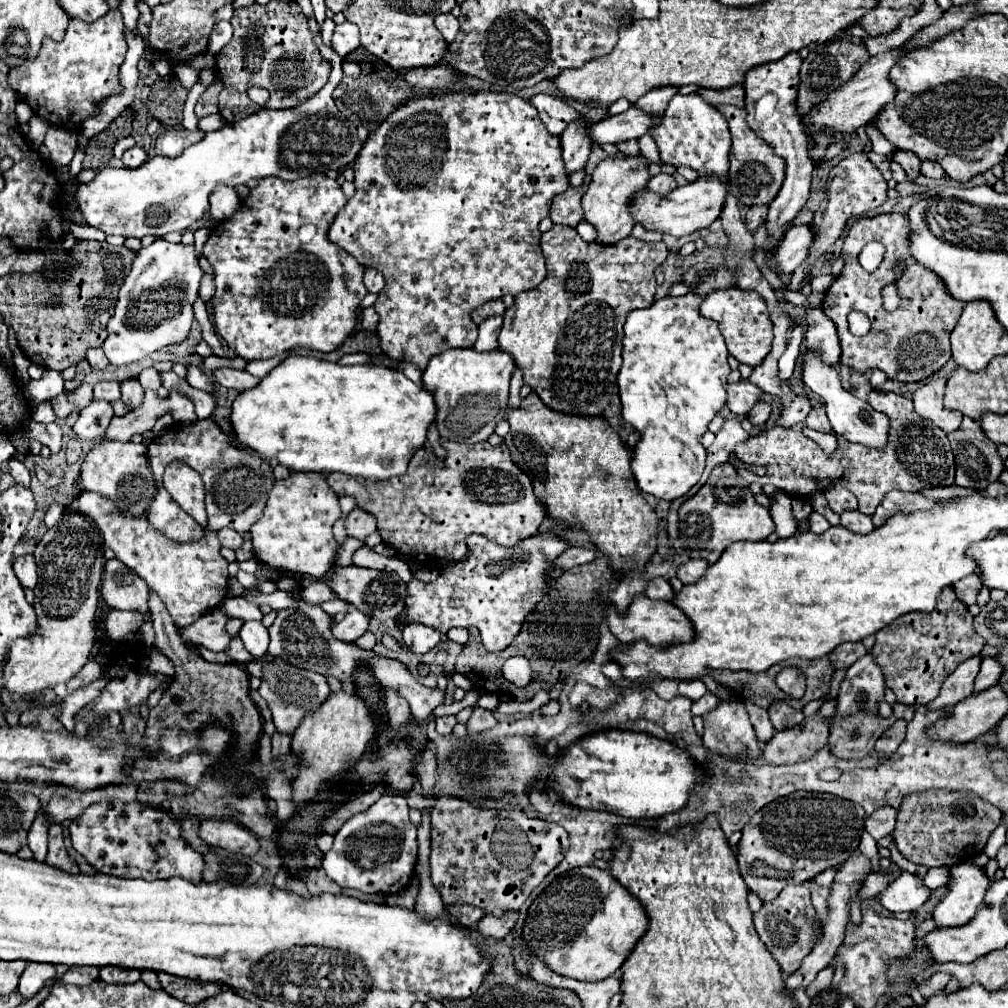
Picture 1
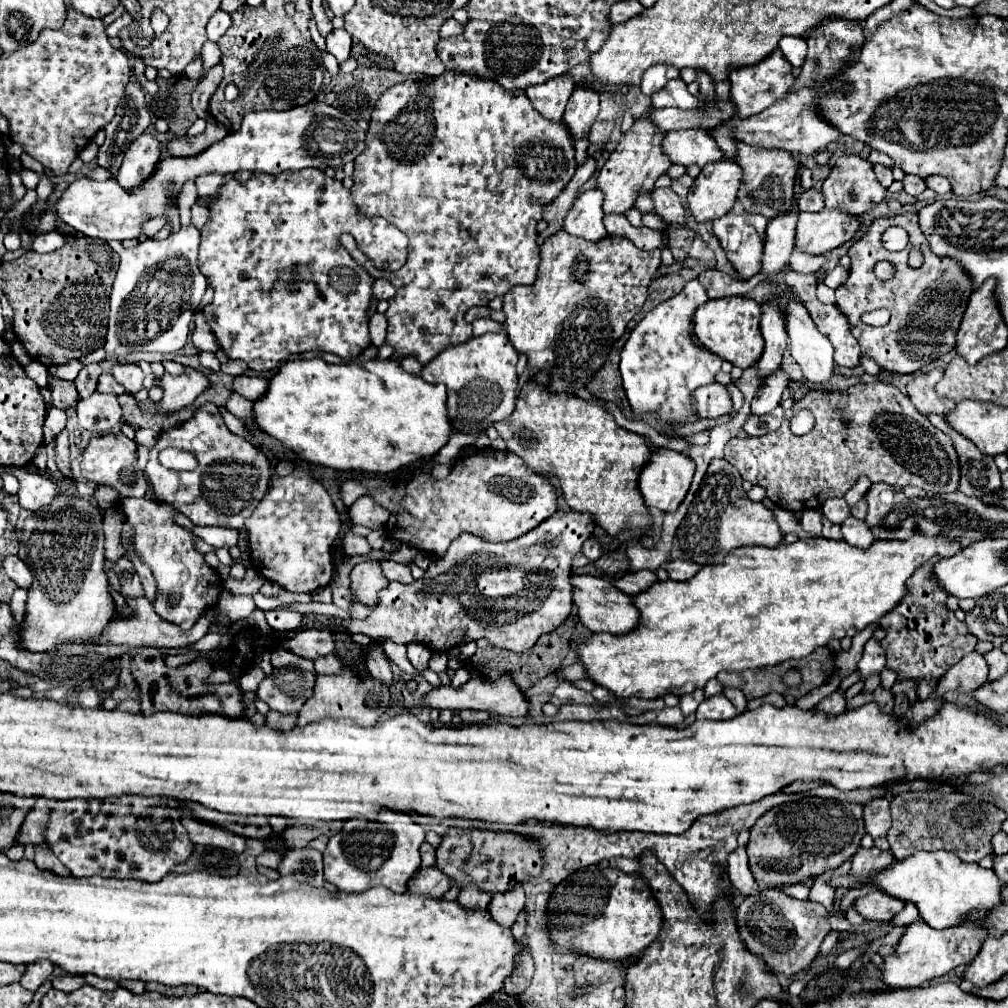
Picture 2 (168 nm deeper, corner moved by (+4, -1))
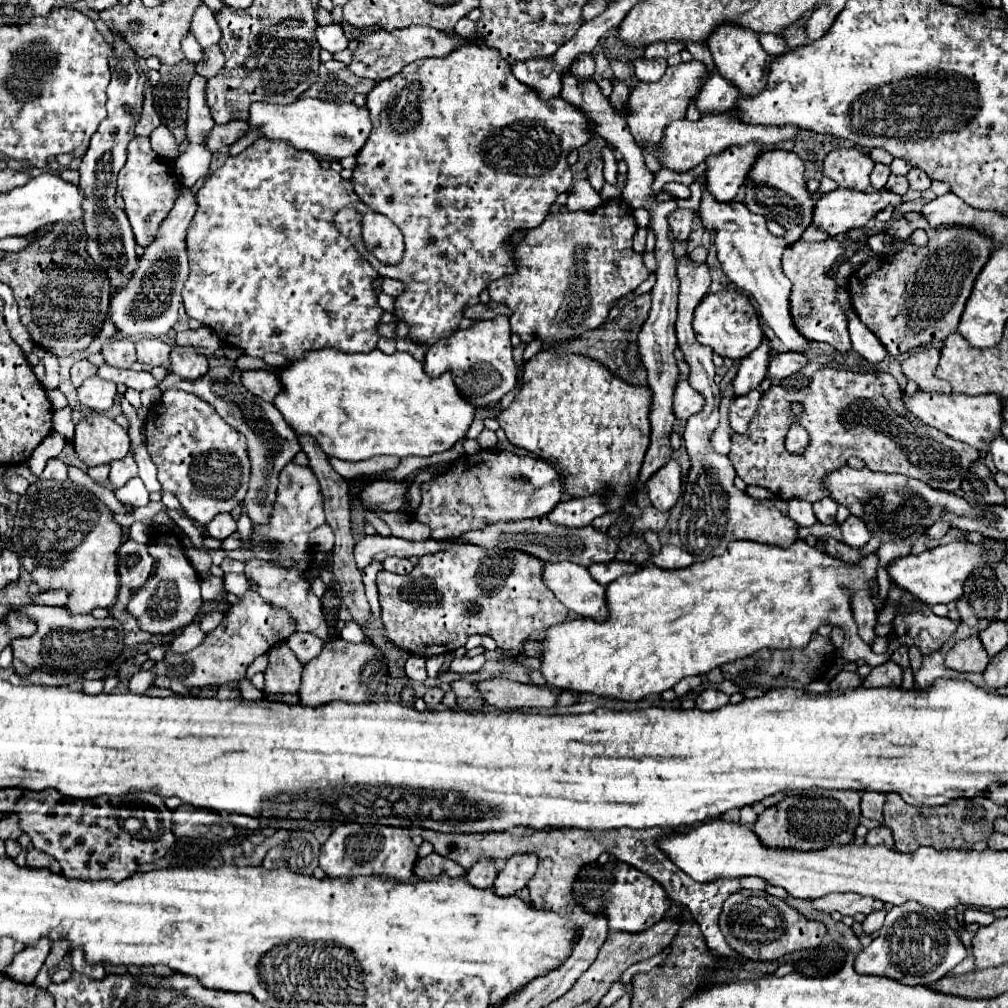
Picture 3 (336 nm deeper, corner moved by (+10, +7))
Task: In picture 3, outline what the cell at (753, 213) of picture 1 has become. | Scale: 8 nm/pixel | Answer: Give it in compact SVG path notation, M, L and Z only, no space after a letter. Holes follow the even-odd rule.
M703 190L699 216L703 220L703 226L707 230L715 230L715 246L717 246L717 258L721 262L723 272L759 306L759 312L767 326L775 332L775 336L783 342L785 350L793 352L805 352L813 342L807 340L797 328L795 320L791 316L791 282L781 270L781 254L787 246L785 238L777 238L767 230L767 218L761 214L753 214L745 208L743 202L731 200L725 204L717 204L709 192Z

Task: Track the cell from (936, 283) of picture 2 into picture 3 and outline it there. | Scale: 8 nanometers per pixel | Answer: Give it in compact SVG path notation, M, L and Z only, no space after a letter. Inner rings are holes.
M919 212L903 214L885 230L885 234L905 240L905 248L891 256L867 260L867 274L859 278L859 288L849 294L859 320L881 340L887 354L899 356L913 348L945 340L957 330L973 282L989 260L993 244L989 244L985 236L977 236L977 232L929 228ZM917 228L923 228L929 236L925 248L917 248L909 242L911 232Z

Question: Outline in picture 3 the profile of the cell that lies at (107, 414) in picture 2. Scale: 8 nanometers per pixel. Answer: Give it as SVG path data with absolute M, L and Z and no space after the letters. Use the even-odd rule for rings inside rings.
M99 376L87 378L79 388L77 388L79 402L95 412L107 412L117 396L117 386L109 380L101 380Z

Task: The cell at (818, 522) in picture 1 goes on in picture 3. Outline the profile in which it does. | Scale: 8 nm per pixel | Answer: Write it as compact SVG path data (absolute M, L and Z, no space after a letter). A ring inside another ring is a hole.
M789 500L789 518L797 524L797 526L815 526L819 524L811 502L805 500Z

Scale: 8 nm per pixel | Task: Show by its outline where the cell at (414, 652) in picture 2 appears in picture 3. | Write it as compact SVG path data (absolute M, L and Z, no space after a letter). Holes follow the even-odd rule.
M411 654L405 662L405 674L411 678L411 680L419 680L423 682L427 678L427 672L425 672L425 658L423 656L417 656L417 654Z

